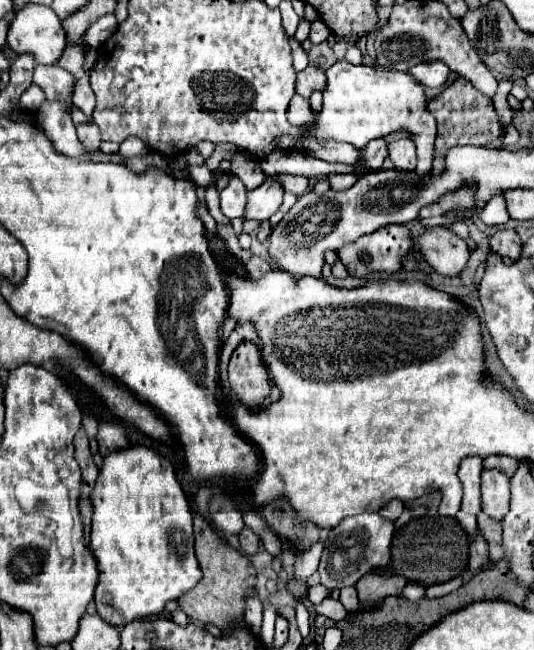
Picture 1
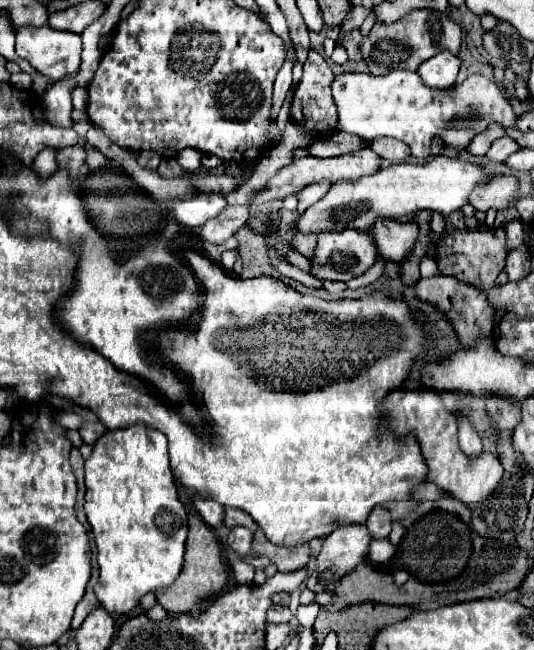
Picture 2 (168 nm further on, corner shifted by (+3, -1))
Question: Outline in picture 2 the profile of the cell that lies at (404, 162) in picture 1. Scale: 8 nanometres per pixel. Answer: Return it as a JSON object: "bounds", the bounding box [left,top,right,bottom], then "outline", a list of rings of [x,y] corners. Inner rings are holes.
{"bounds":[370,137,410,163],"outline":[[[390,137],[374,139],[370,147],[388,163],[402,163],[402,161],[410,159],[408,145],[404,141],[398,141],[398,139],[390,139]]]}

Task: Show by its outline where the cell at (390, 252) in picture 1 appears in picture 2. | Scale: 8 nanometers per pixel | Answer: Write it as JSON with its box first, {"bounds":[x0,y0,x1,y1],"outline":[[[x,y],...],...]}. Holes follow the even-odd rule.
{"bounds":[310,229,378,283],"outline":[[[352,229],[324,231],[318,235],[316,253],[310,259],[312,261],[312,275],[316,275],[320,279],[324,277],[324,279],[336,279],[336,281],[348,283],[350,279],[364,275],[374,265],[376,257],[378,257],[378,249],[376,249],[374,237],[370,233],[352,231]]]}

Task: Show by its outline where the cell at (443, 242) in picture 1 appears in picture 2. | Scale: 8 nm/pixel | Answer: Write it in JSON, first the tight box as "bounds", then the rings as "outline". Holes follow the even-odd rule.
{"bounds":[372,219,418,261],"outline":[[[378,219],[372,227],[372,237],[376,239],[378,253],[390,261],[404,261],[414,253],[418,239],[416,221],[390,221]]]}

